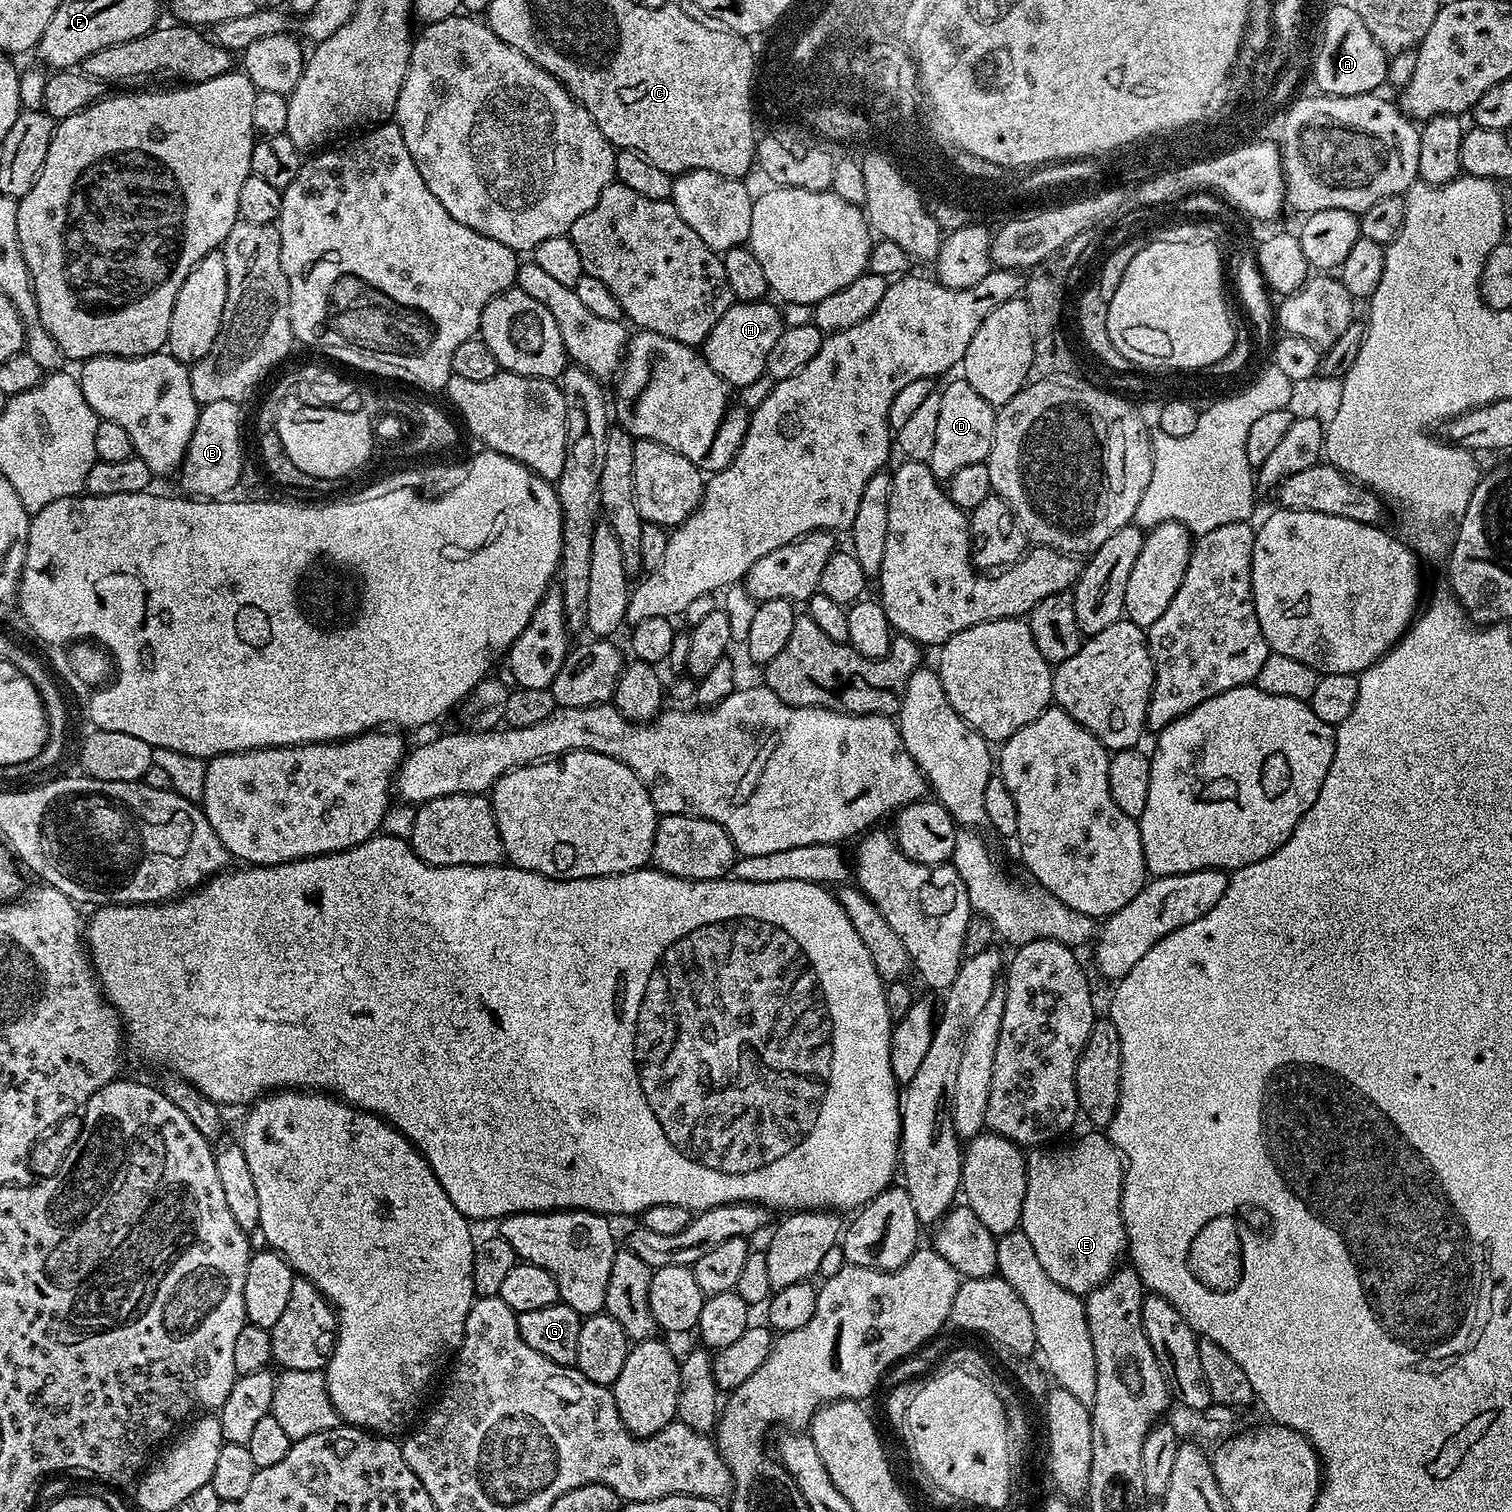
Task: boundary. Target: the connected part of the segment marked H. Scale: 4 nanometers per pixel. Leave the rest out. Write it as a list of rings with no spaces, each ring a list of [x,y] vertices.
[[[767,299],[733,302],[730,310],[726,310],[726,314],[714,322],[714,330],[710,330],[703,342],[705,362],[733,389],[750,386],[750,382],[758,382],[758,378],[765,376],[768,371],[766,358],[770,358],[774,342],[778,342],[785,330],[785,321],[780,321],[775,306],[768,303]]]

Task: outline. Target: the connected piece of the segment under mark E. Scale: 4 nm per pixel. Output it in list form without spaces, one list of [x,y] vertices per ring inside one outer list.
[[[1088,1131],[1092,1132],[1065,1148],[1036,1146],[1027,1153],[1026,1198],[1022,1198],[1022,1214],[1018,1225],[1019,1231],[1030,1238],[1030,1246],[1034,1246],[1034,1255],[1046,1274],[1050,1274],[1058,1286],[1081,1298],[1087,1297],[1089,1292],[1109,1280],[1121,1263],[1120,1255],[1125,1255],[1128,1246],[1128,1235],[1120,1209],[1126,1165],[1120,1149],[1103,1131]]]

